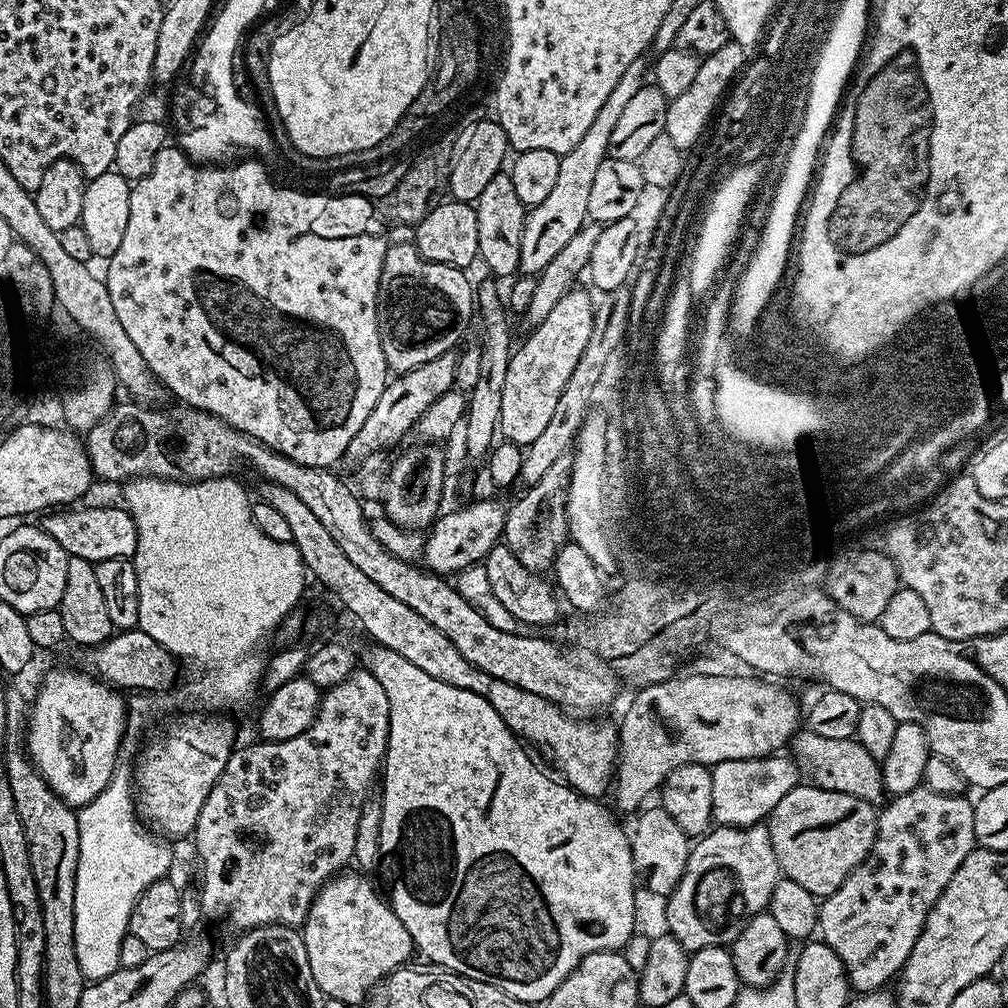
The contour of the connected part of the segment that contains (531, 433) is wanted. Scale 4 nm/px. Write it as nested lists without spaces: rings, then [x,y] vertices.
[[[571,290],[565,293],[558,306],[550,310],[546,322],[539,324],[537,328],[531,329],[524,340],[524,345],[517,347],[512,353],[512,360],[506,370],[506,386],[502,386],[502,414],[498,432],[509,444],[527,446],[546,430],[550,418],[554,415],[554,406],[558,406],[558,398],[570,382],[570,374],[574,374],[574,366],[578,366],[578,358],[582,358],[582,350],[586,350],[586,342],[590,342],[590,330],[594,330],[594,300],[591,300],[584,292]]]

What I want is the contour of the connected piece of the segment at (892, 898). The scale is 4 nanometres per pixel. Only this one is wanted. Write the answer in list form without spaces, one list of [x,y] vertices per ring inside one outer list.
[[[923,786],[910,790],[901,796],[892,796],[879,809],[876,818],[876,841],[870,850],[870,854],[857,868],[846,878],[846,882],[842,882],[842,886],[838,886],[838,890],[834,890],[834,894],[823,897],[818,904],[818,932],[825,944],[830,946],[830,950],[834,950],[834,954],[838,954],[838,958],[842,958],[842,966],[846,966],[846,974],[848,982],[853,993],[873,992],[879,988],[888,986],[888,983],[895,981],[899,977],[900,972],[904,968],[906,958],[910,958],[910,950],[914,950],[914,942],[918,942],[918,934],[922,934],[922,926],[926,926],[926,918],[930,914],[930,910],[938,902],[938,898],[942,894],[942,890],[946,890],[946,886],[950,886],[950,878],[954,878],[954,874],[958,870],[958,866],[962,866],[962,862],[966,862],[966,858],[977,847],[974,838],[974,810],[972,809],[973,801],[967,800],[967,795],[951,796],[950,794],[938,794],[934,790]]]

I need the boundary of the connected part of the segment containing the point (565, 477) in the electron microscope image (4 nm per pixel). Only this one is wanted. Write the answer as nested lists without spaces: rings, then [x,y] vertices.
[[[569,455],[558,458],[540,482],[529,487],[526,494],[509,507],[503,541],[522,564],[534,572],[549,571],[559,551],[569,541],[567,512],[571,468]]]

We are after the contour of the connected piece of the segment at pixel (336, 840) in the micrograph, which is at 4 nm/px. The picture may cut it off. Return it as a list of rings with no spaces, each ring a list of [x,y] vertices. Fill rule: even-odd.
[[[353,670],[346,679],[327,689],[320,698],[320,710],[316,721],[298,738],[286,738],[286,742],[255,742],[237,747],[232,757],[226,762],[226,770],[214,782],[206,802],[202,802],[202,810],[198,814],[194,841],[196,840],[196,856],[200,859],[200,906],[205,917],[225,916],[236,930],[257,928],[263,924],[303,925],[308,916],[314,898],[320,889],[333,876],[343,873],[354,860],[354,838],[358,838],[358,818],[362,818],[364,804],[369,800],[372,783],[377,783],[378,773],[384,762],[384,753],[388,750],[388,727],[390,726],[390,702],[386,698],[386,690],[382,690],[382,682],[374,678],[367,670]]]

